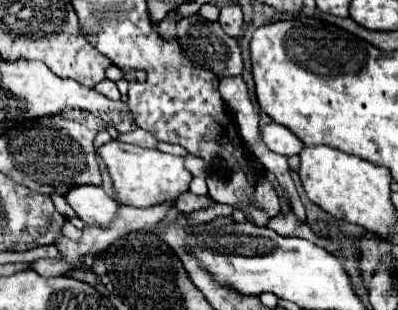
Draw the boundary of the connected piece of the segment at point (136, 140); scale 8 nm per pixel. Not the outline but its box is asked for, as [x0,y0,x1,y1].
[119,129,158,149]

